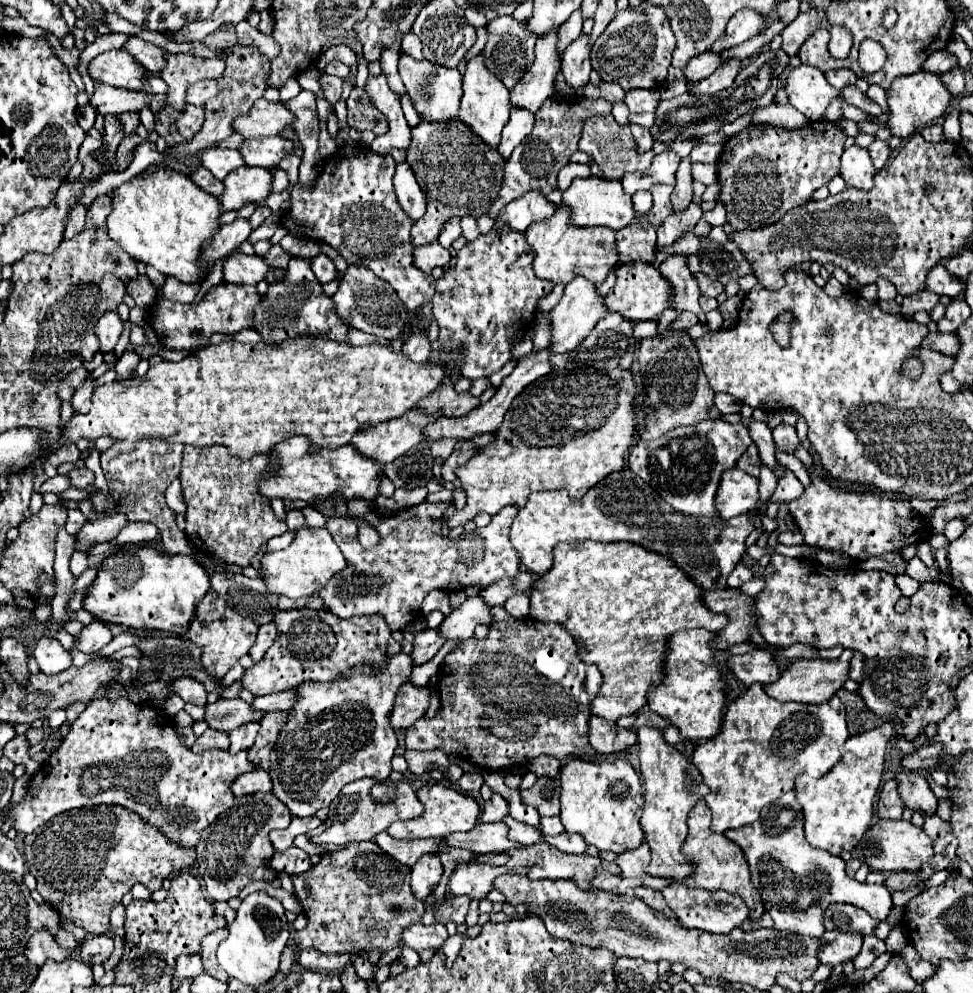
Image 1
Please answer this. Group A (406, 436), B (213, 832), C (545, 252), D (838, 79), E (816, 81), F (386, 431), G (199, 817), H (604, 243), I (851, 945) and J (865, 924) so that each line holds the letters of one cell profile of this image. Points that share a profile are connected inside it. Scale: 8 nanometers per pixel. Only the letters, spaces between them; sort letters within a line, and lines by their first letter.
A F
B
C H
D
E
G
I
J

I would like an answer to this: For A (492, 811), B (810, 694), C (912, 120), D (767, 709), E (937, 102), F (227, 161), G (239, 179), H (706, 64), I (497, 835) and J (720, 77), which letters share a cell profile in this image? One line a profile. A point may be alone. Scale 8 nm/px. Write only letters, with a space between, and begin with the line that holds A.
A
B
C E
D
F
G
H
I
J

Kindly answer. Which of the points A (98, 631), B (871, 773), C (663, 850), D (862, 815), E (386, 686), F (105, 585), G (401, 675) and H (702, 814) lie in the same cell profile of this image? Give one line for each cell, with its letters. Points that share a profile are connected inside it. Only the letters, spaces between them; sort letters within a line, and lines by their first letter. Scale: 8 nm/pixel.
A
B D
C
E G
F
H

